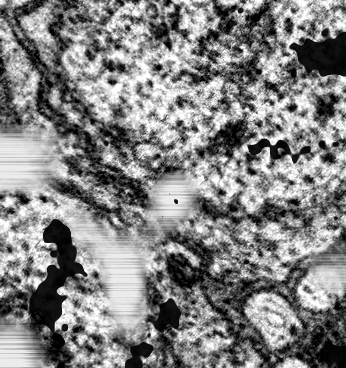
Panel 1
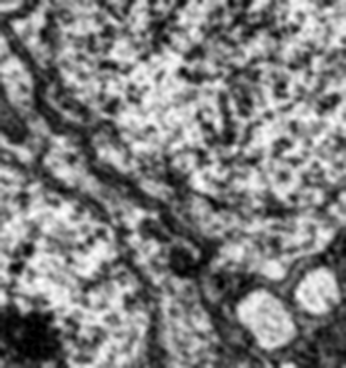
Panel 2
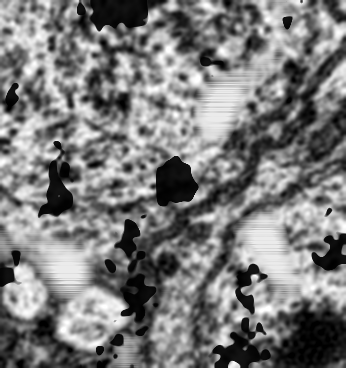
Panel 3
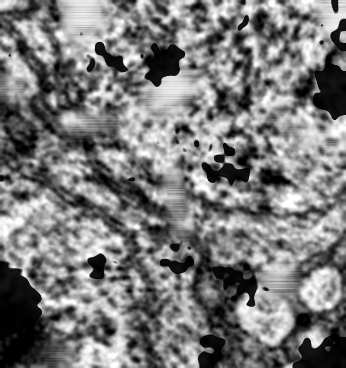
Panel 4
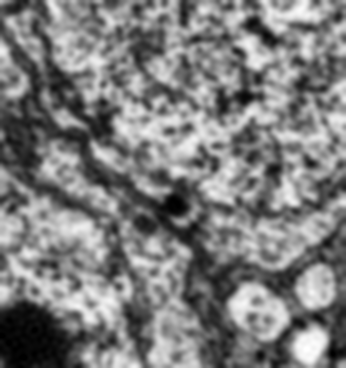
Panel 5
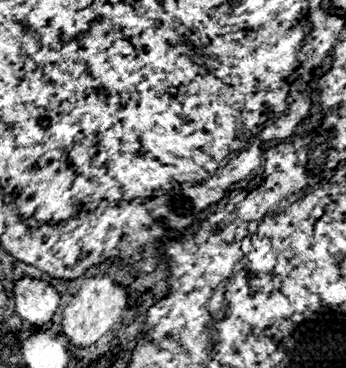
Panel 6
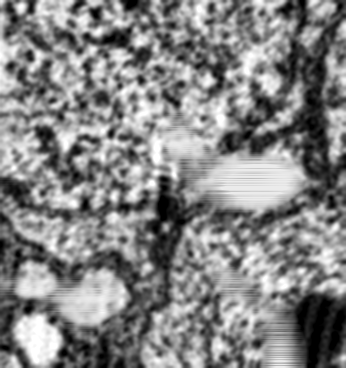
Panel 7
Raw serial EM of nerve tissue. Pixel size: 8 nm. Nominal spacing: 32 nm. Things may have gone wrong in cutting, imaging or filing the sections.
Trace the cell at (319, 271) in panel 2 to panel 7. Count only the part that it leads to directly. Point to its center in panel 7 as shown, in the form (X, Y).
(35, 281)

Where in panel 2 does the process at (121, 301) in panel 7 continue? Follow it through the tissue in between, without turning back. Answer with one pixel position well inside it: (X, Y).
(259, 311)

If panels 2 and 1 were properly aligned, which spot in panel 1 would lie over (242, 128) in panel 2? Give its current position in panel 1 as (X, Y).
(245, 126)

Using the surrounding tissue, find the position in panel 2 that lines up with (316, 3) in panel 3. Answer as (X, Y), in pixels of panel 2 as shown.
(43, 0)

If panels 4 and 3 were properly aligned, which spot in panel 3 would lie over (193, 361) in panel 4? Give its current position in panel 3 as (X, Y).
(169, 362)

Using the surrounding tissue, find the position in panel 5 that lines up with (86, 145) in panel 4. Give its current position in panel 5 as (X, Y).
(82, 143)

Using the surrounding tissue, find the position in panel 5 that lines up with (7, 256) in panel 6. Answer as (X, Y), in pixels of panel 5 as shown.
(333, 238)

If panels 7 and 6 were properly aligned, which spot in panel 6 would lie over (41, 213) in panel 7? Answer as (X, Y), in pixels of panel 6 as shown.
(29, 223)

